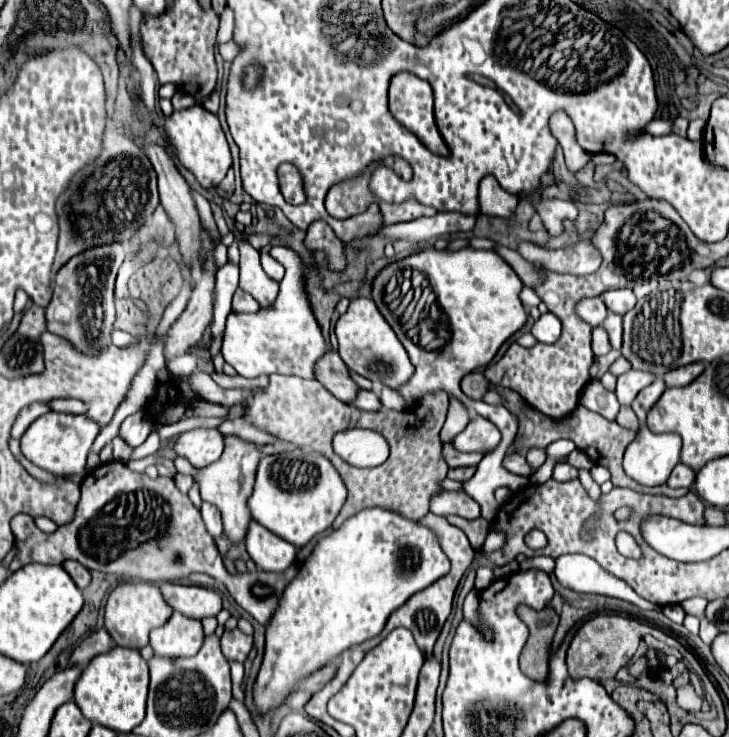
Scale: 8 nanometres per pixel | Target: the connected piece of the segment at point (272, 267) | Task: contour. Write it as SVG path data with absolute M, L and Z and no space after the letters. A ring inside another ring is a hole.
M264 253L262 255L262 267L264 267L264 271L266 271L266 275L270 277L270 279L274 279L274 281L282 281L282 277L284 277L284 267L274 259L274 257L270 257L268 253Z

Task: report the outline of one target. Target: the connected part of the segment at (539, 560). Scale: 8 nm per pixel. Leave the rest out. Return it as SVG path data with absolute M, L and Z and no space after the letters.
M526 557L520 563L520 569L542 569L546 573L554 571L554 559L552 557Z

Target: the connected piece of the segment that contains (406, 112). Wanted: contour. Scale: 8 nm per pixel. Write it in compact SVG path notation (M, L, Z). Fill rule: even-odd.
M398 73L392 77L390 81L390 111L392 115L408 129L412 131L416 137L420 137L420 141L436 155L448 157L450 151L434 123L434 109L432 109L432 87L426 81L420 81L418 77L414 77L412 73Z

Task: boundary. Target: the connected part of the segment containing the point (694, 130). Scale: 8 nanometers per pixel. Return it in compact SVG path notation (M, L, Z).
M696 119L690 122L687 130L687 138L692 141L700 141L703 139L706 121Z

